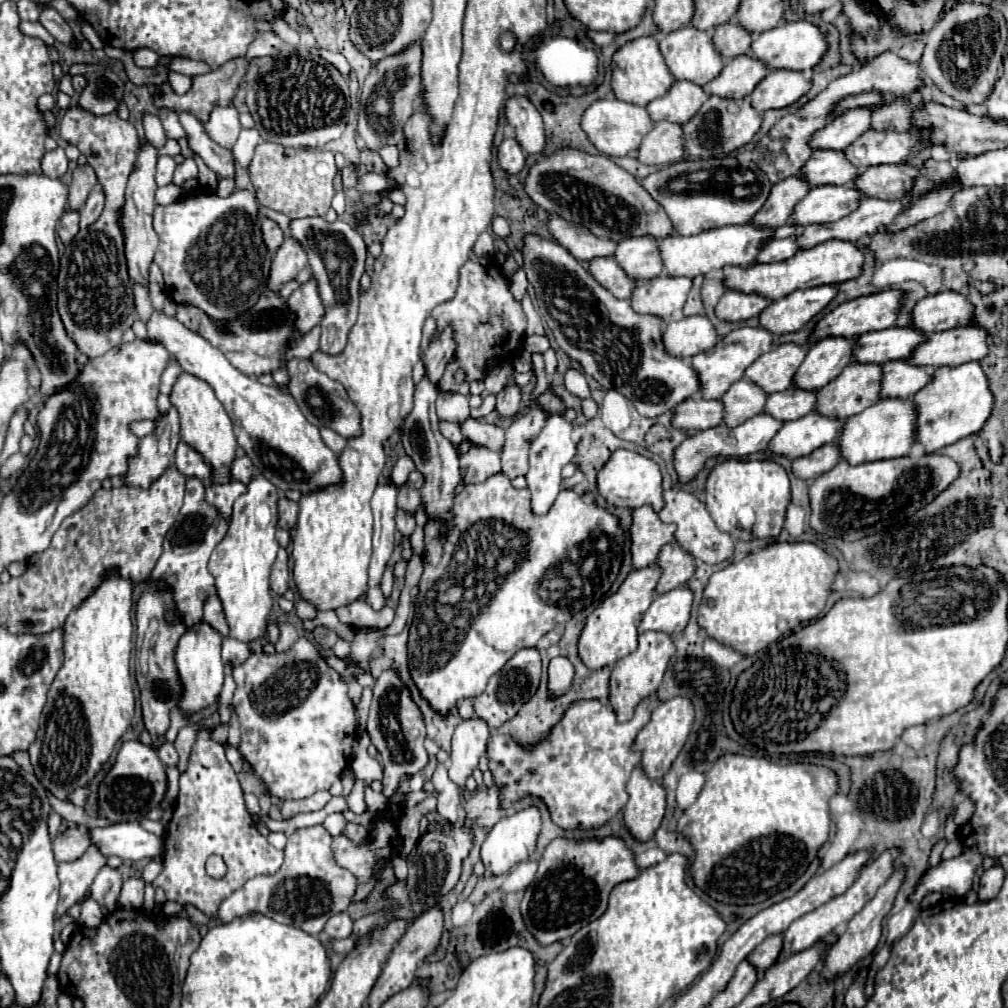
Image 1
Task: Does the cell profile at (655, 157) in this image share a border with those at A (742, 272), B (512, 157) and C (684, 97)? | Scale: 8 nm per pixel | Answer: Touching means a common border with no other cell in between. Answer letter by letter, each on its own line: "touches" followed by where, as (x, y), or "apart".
A: apart
B: apart
C: touches (669, 121)

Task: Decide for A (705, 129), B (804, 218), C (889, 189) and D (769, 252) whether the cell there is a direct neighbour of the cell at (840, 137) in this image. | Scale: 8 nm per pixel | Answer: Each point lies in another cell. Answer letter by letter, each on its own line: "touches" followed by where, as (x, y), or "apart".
A: apart
B: apart
C: apart
D: apart

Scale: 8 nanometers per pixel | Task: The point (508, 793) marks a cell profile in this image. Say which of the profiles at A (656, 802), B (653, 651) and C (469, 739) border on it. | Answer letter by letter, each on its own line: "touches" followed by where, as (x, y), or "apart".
A: touches (626, 785)
B: touches (632, 715)
C: touches (486, 743)

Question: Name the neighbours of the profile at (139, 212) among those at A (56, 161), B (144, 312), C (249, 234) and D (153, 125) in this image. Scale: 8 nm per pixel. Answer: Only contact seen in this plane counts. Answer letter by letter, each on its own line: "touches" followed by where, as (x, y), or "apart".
A: apart
B: touches (140, 284)
C: touches (156, 233)
D: touches (151, 144)

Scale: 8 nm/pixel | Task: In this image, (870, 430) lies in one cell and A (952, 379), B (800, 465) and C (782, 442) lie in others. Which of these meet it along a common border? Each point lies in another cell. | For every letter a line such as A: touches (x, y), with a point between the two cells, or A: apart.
A: touches (915, 418)
B: touches (838, 449)
C: touches (839, 430)

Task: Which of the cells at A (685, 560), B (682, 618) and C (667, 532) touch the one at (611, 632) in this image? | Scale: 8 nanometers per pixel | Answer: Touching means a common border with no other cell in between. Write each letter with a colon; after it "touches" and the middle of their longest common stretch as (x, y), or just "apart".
A: touches (658, 578)
B: touches (643, 614)
C: touches (644, 567)

